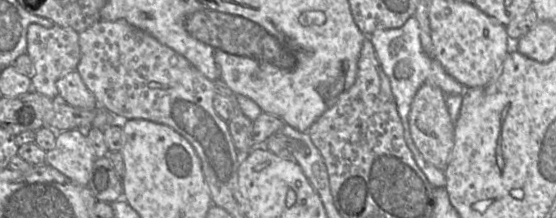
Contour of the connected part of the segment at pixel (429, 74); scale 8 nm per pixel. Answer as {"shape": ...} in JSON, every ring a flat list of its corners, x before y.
{"shape":[[411,16,400,28,377,30,369,37,375,48,376,55,381,63,383,71,390,80,391,90,396,101,398,114,403,124,404,139,408,148,412,152,418,167,425,174,431,185,435,188,445,187,446,178,444,170,427,163,414,144,409,128,409,112,411,103,418,89,425,83,433,83,440,87,445,95,447,95,446,104,451,121,455,125,460,114,463,94,466,87,448,74,436,58,427,55,424,52,420,39,419,22,415,16]]}

